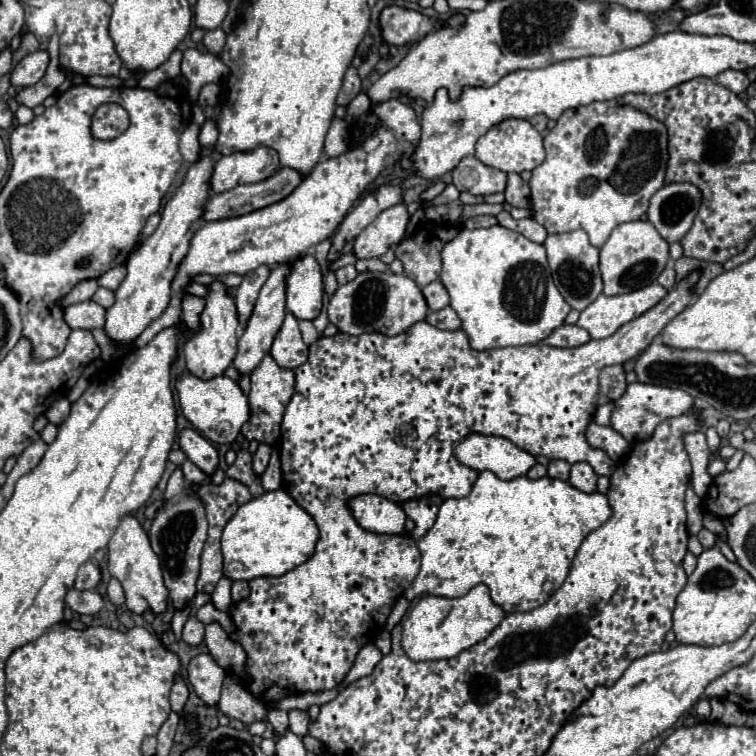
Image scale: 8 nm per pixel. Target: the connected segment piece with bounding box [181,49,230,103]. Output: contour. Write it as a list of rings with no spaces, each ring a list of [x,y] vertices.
[[[187,49],[183,53],[181,73],[189,83],[189,97],[195,103],[199,97],[199,89],[207,83],[221,83],[230,73],[227,65],[209,51]]]

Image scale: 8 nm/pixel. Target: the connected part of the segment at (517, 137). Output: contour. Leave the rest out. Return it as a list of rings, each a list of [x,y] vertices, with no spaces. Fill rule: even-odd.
[[[505,119],[497,123],[493,129],[489,129],[479,141],[477,141],[477,153],[475,157],[493,167],[501,169],[505,173],[523,173],[523,171],[533,171],[537,165],[543,163],[545,159],[545,149],[543,149],[543,137],[541,133],[525,119]]]

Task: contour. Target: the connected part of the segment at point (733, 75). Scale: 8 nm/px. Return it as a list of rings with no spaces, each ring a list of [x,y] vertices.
[[[723,71],[723,73],[719,73],[717,75],[717,79],[715,79],[719,85],[723,85],[723,87],[727,87],[727,89],[731,89],[733,93],[743,93],[743,91],[747,91],[747,87],[749,87],[749,77],[743,73],[743,71]]]

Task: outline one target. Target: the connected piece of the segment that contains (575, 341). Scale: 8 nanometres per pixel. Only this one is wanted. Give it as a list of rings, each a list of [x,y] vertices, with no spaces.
[[[561,325],[543,343],[553,347],[579,347],[585,345],[587,341],[591,341],[591,335],[585,329],[577,325]]]

